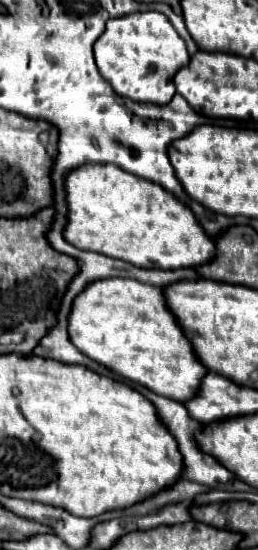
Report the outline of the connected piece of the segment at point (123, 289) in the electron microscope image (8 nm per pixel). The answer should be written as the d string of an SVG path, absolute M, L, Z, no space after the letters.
M127 278L91 282L71 304L67 334L71 344L87 358L179 402L191 398L199 388L199 380L205 376L205 366L195 358L191 342L183 336L169 312L163 290L151 284Z

